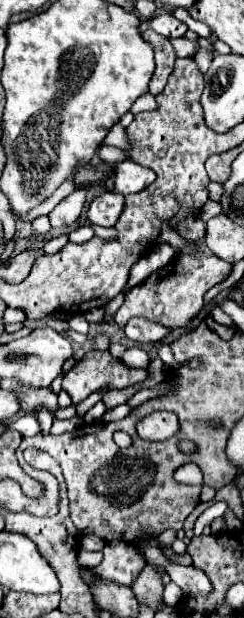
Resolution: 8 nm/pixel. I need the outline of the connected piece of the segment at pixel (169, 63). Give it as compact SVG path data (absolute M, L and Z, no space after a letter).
M151 27L143 33L143 39L153 43L155 47L155 63L157 63L157 69L151 77L151 83L149 83L149 93L151 95L159 95L163 91L163 87L167 85L167 79L175 67L175 49L171 45L171 41L159 33L155 33Z

